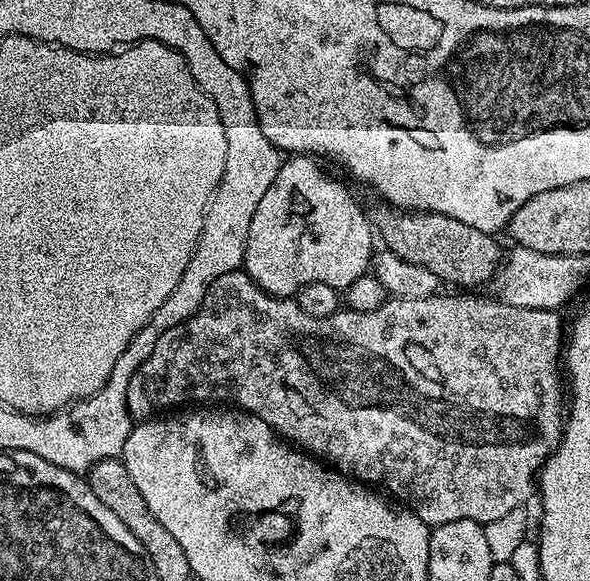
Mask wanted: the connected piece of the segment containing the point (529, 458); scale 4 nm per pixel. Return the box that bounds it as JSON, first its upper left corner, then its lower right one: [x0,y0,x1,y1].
[127,268,565,527]

